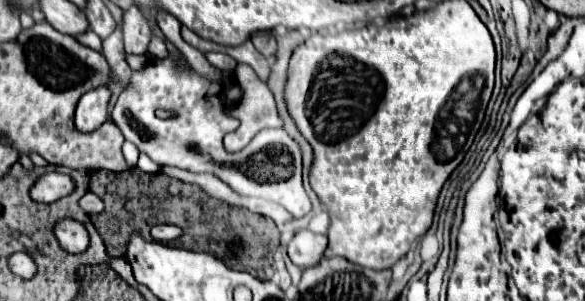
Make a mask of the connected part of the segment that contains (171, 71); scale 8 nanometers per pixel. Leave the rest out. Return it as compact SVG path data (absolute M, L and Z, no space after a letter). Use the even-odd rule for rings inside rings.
M175 55L165 59L165 79L155 75L157 61L151 63L149 79L131 81L119 95L111 119L121 129L127 141L135 143L139 151L147 153L161 167L173 165L195 173L215 173L241 195L263 197L283 205L293 217L303 217L311 211L311 201L303 189L301 147L283 129L263 129L239 153L229 153L223 147L223 137L239 127L239 121L225 115L221 89L211 87L211 81L193 69L179 69L173 65ZM163 105L165 111L177 113L169 119L157 119L155 109Z

